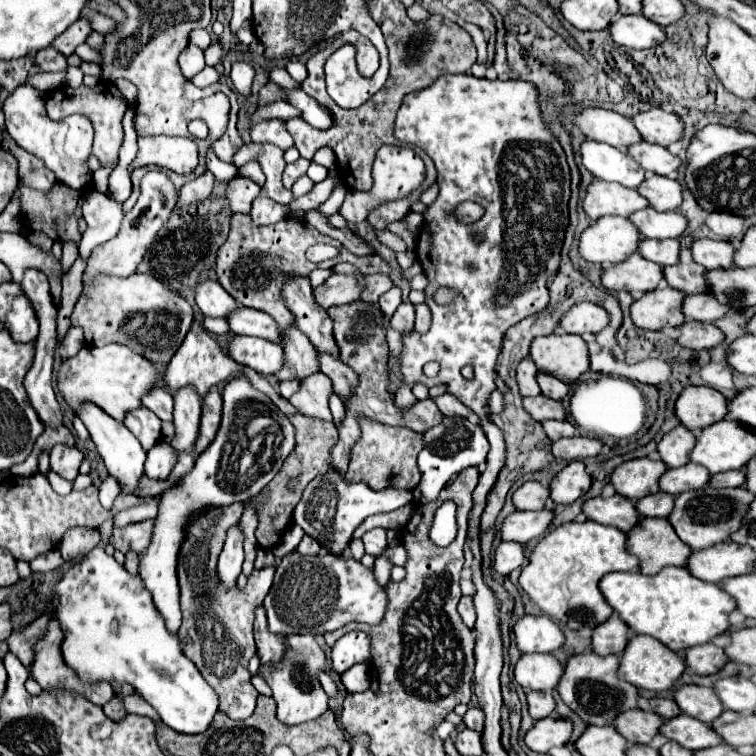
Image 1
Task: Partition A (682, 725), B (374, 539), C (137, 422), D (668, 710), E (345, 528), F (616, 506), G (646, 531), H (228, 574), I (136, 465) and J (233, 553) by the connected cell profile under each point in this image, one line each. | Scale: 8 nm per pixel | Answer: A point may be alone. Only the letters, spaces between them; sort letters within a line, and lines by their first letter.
A
B
C
D
E
F
G
H J
I

